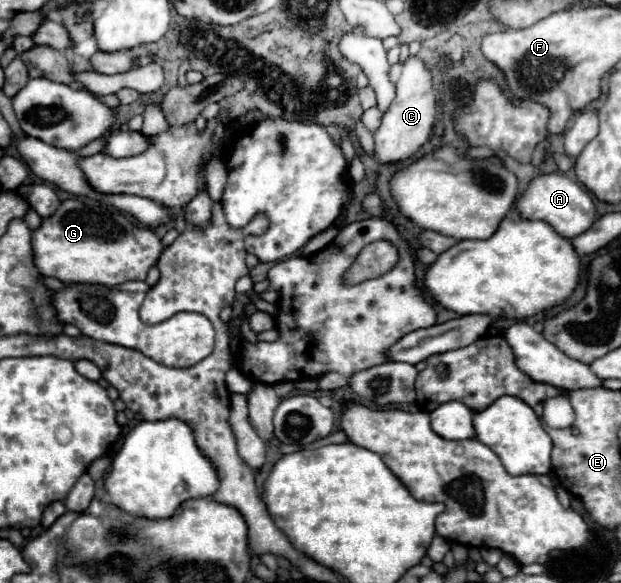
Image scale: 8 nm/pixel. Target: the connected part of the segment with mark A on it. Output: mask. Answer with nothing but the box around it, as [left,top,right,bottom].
[514,171,598,239]

